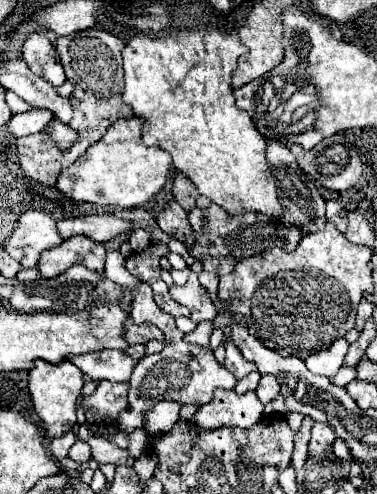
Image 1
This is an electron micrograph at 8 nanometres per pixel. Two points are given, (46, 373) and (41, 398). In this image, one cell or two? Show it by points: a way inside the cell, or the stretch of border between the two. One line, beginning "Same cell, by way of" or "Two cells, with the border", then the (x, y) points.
Same cell, by way of (37, 383)

